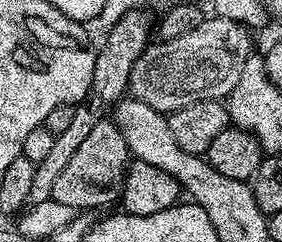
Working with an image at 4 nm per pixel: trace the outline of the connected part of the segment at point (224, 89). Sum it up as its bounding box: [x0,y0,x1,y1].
[128,17,254,113]

